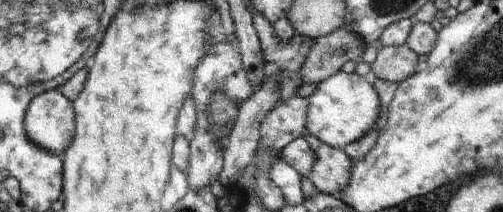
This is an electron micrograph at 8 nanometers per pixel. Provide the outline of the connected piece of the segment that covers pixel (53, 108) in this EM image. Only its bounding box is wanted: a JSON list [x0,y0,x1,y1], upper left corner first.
[23,88,75,155]

